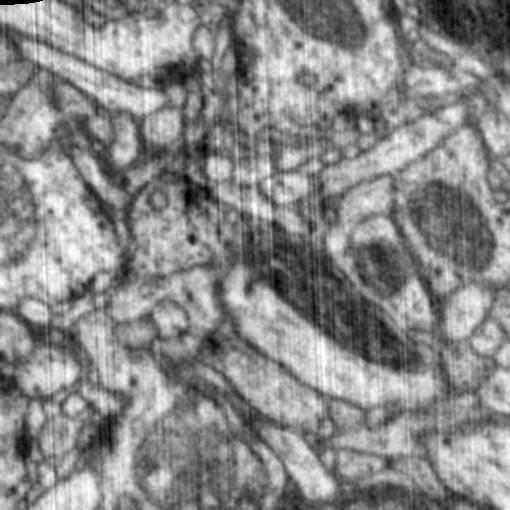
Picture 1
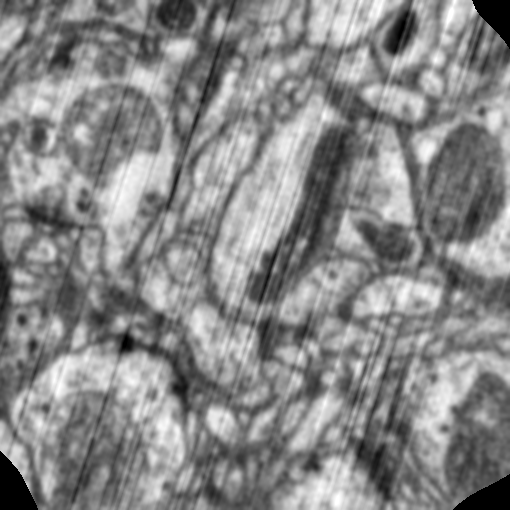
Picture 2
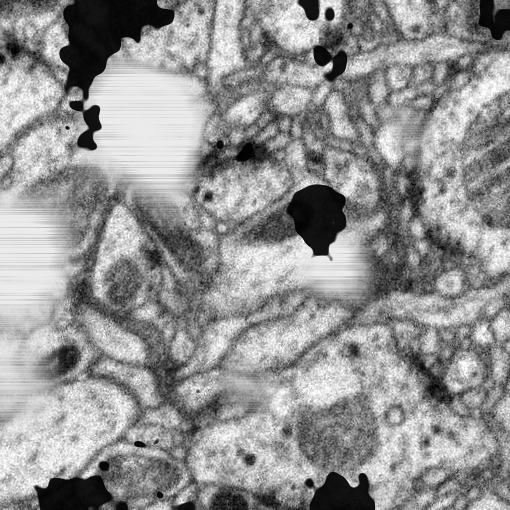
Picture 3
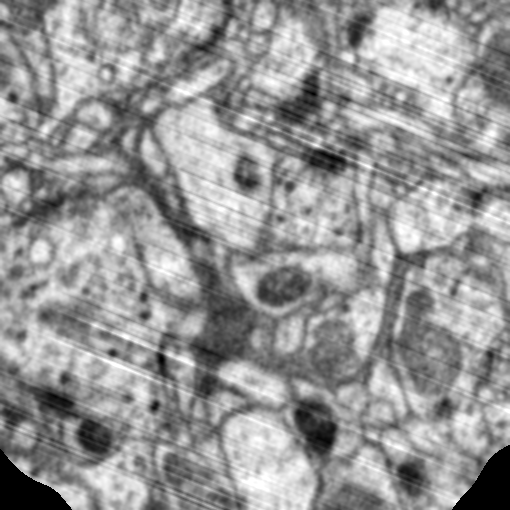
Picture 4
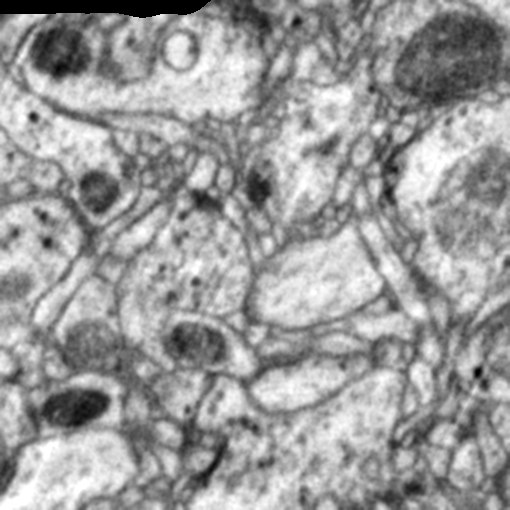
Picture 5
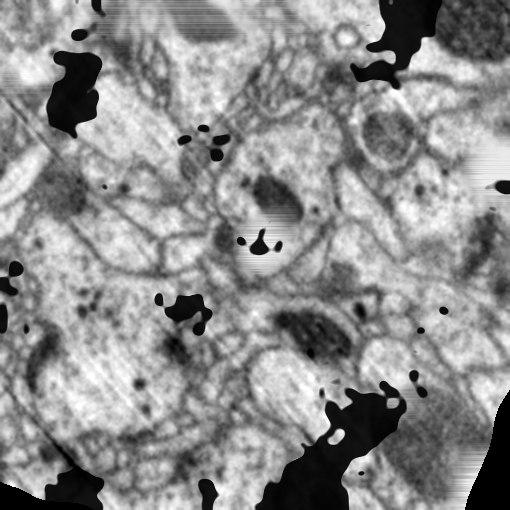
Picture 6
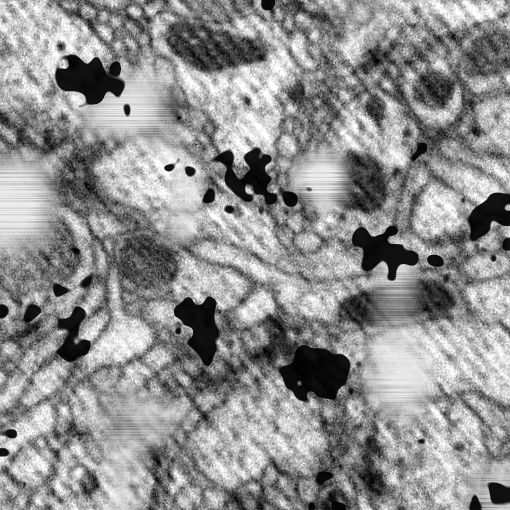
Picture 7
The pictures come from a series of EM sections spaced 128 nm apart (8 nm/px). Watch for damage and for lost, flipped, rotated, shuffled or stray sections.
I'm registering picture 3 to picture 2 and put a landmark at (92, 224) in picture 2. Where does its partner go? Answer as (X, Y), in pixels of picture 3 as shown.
(400, 362)

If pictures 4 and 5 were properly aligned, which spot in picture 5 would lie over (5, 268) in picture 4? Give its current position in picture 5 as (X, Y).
(388, 502)

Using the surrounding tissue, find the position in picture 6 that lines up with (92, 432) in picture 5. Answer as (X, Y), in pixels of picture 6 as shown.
(315, 365)

